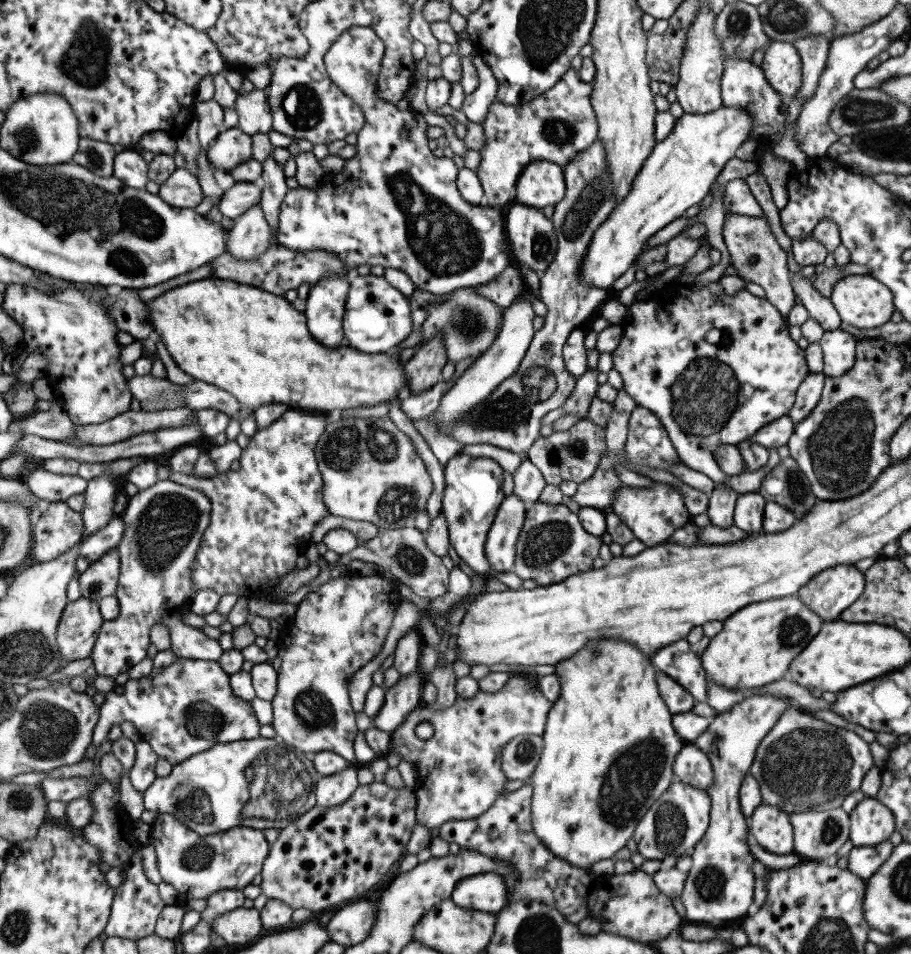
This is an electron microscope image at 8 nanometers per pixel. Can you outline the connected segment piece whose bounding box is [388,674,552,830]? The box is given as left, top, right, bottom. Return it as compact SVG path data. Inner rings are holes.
M511 674L503 688L497 692L477 691L471 698L456 696L449 708L431 710L429 704L421 703L405 716L405 720L395 730L389 732L389 751L393 751L400 760L413 763L417 771L417 785L412 791L416 798L415 821L423 823L427 829L441 826L448 820L476 819L481 813L503 794L507 778L500 770L500 756L503 745L517 735L541 736L545 728L547 711L551 702L545 700L535 686L529 686L524 675ZM429 722L433 733L430 738L419 739L415 735L415 726Z

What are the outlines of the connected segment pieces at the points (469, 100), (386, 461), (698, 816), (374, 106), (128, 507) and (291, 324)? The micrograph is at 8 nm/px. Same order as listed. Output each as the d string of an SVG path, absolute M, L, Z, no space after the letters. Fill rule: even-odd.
M473 55L470 60L476 68L478 86L471 94L465 96L459 110L465 114L469 122L481 125L485 120L489 104L496 98L497 82L489 66L485 65L481 58Z
M351 417L339 422L333 419L319 436L314 452L323 479L322 500L331 516L370 522L379 530L401 529L413 523L418 512L425 509L427 499L433 492L433 484L413 441L388 417Z
M674 780L653 804L648 805L643 818L637 822L633 832L637 852L643 859L656 861L669 855L675 858L690 855L708 827L709 809L710 798L706 791Z
M352 27L342 32L342 34L331 44L331 47L325 52L322 62L325 66L326 74L331 80L331 83L339 88L342 94L345 94L351 99L359 110L363 112L363 126L356 132L355 142L355 156L345 161L341 171L335 174L333 181L329 183L320 184L315 189L310 188L291 188L287 189L283 200L279 206L279 212L277 216L277 232L275 236L275 242L291 251L305 252L311 251L313 248L318 248L324 251L329 251L339 257L345 265L345 269L351 273L360 265L367 264L371 266L382 266L383 268L395 268L395 270L401 270L407 275L407 278L411 280L416 289L426 291L431 295L447 295L451 291L469 286L477 286L477 284L487 284L491 282L495 276L499 276L505 268L512 266L507 258L507 246L506 234L504 233L504 220L501 218L498 208L489 207L487 204L469 204L469 202L463 200L459 191L456 189L455 179L457 174L457 166L451 159L447 158L435 158L431 150L428 148L428 139L425 135L427 130L427 123L423 121L423 117L419 112L415 110L405 109L399 111L393 103L385 102L383 99L376 98L376 83L379 75L380 61L384 54L384 45L381 40L374 34L371 28L365 27Z
M158 480L155 484L139 490L134 496L127 498L121 513L124 532L115 550L118 555L119 571L117 577L117 606L119 614L111 620L102 622L94 647L87 659L90 660L96 676L108 676L113 679L121 672L127 672L137 662L146 657L150 644L149 632L154 624L163 624L170 637L170 650L176 657L216 661L223 650L216 640L211 640L199 629L182 624L183 615L187 615L191 604L191 580L188 568L192 562L196 548L208 526L210 501L199 490L179 490L179 484L173 481Z
M207 277L171 288L149 299L146 304L151 314L153 337L159 336L159 342L165 346L176 366L189 374L193 381L212 384L228 392L243 408L254 411L264 404L281 403L309 410L343 410L386 404L393 397L406 395L407 380L403 378L405 362L401 362L399 353L365 354L351 350L349 346L335 350L323 348L309 336L303 312L297 311L283 297L248 284Z

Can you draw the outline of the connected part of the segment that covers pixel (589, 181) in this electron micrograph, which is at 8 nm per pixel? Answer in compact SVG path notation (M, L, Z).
M595 138L589 149L562 167L565 194L555 203L550 220L556 234L557 248L552 261L539 275L538 300L545 304L547 312L542 327L533 333L517 370L503 380L481 404L475 404L475 408L471 408L464 417L461 416L461 420L451 428L439 424L429 415L427 421L439 433L451 436L464 445L490 443L509 452L526 452L535 439L541 436L541 417L549 410L559 408L571 396L576 378L565 368L563 343L571 330L585 326L595 306L611 298L609 289L587 285L579 277L579 268L595 228L609 216L615 206L612 185L607 178L605 156L599 138Z

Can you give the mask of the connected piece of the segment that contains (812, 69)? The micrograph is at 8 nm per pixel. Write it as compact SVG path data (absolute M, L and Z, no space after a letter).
M819 36L801 38L791 44L797 50L801 62L801 85L793 99L803 104L815 93L818 79L824 72L830 42Z

